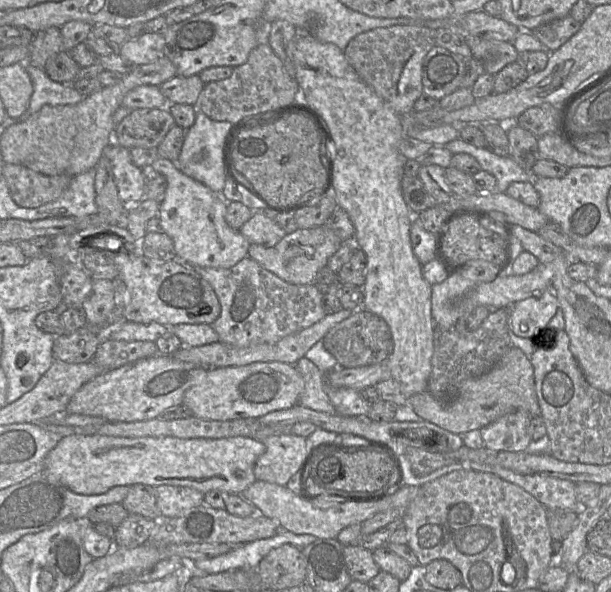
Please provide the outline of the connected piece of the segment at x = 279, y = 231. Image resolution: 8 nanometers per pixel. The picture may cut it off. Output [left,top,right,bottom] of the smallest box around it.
[240,211,285,247]

